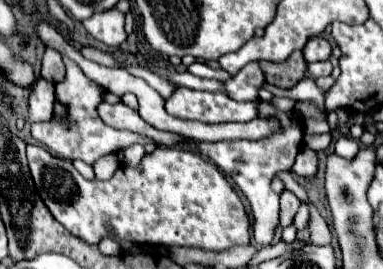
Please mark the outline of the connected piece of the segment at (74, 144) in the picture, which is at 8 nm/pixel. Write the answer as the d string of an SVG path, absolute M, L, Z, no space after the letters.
M63 59L65 67L67 67L67 75L61 83L55 85L55 101L59 101L67 113L65 117L51 117L51 121L47 123L33 123L31 125L31 135L43 143L53 155L63 157L63 159L81 159L89 165L93 165L99 157L107 155L107 153L117 153L119 149L131 147L135 143L139 145L149 145L155 143L149 137L131 133L131 131L123 131L123 129L113 129L109 125L105 125L99 115L97 115L97 106L102 102L102 96L105 89L97 85L95 81L91 81L75 61L71 59Z

